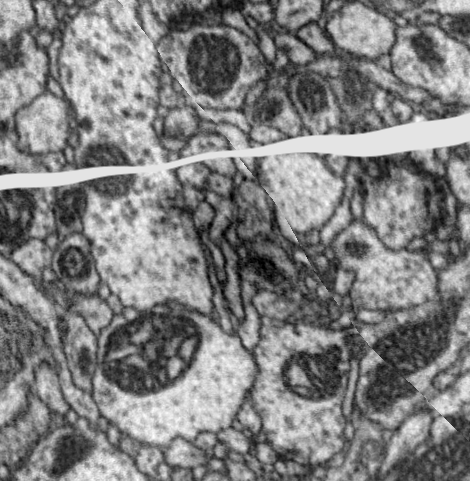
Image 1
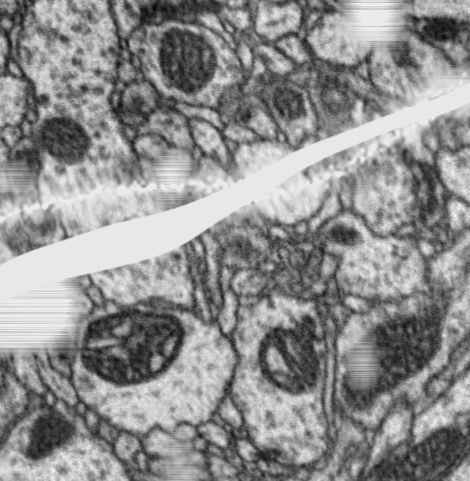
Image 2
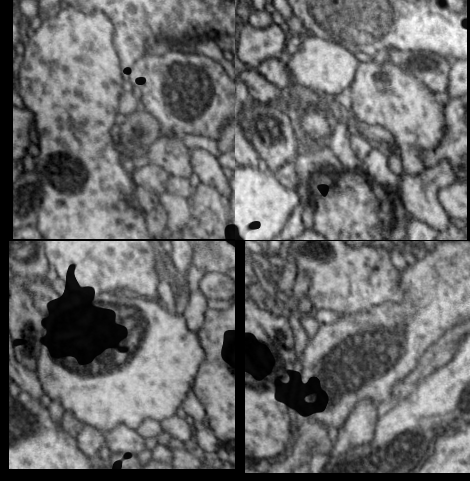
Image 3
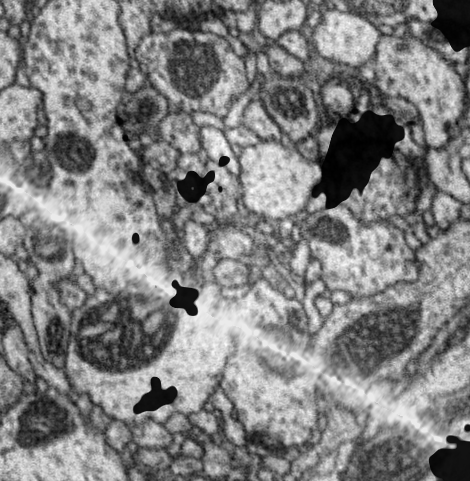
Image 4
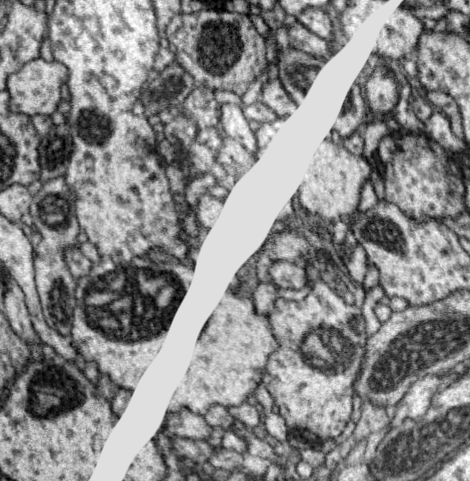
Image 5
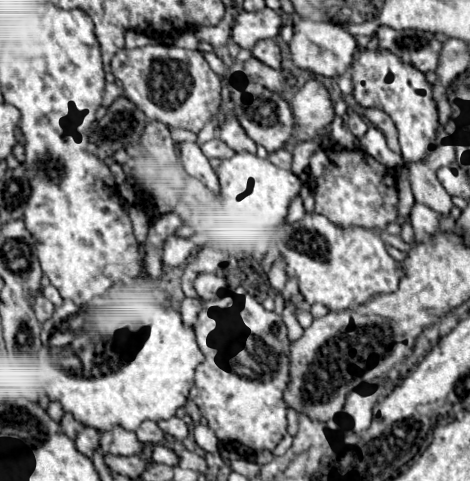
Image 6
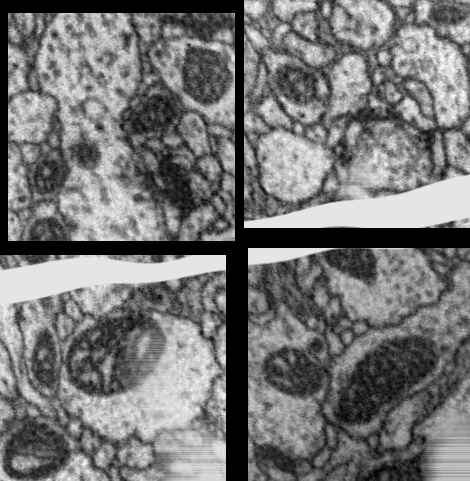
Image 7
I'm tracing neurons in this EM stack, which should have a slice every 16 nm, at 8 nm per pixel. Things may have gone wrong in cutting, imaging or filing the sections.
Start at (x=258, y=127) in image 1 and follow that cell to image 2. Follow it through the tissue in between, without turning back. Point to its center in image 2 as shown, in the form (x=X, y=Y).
(x=238, y=133)

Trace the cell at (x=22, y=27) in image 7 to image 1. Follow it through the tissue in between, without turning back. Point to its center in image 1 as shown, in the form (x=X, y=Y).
(x=46, y=13)

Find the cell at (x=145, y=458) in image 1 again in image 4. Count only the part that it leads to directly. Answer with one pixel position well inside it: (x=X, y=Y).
(x=119, y=435)

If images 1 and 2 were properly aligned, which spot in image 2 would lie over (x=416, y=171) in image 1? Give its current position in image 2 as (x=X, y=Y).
(x=404, y=160)

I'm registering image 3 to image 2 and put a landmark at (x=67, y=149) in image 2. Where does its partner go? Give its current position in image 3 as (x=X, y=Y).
(x=68, y=183)

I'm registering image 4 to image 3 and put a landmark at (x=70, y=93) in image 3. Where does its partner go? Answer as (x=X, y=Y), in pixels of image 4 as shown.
(x=76, y=71)

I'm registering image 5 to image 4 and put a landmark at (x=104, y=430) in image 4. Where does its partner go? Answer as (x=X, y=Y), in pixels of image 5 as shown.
(x=110, y=400)

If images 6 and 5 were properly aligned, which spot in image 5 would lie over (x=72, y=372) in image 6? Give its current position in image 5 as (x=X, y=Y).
(x=110, y=333)

